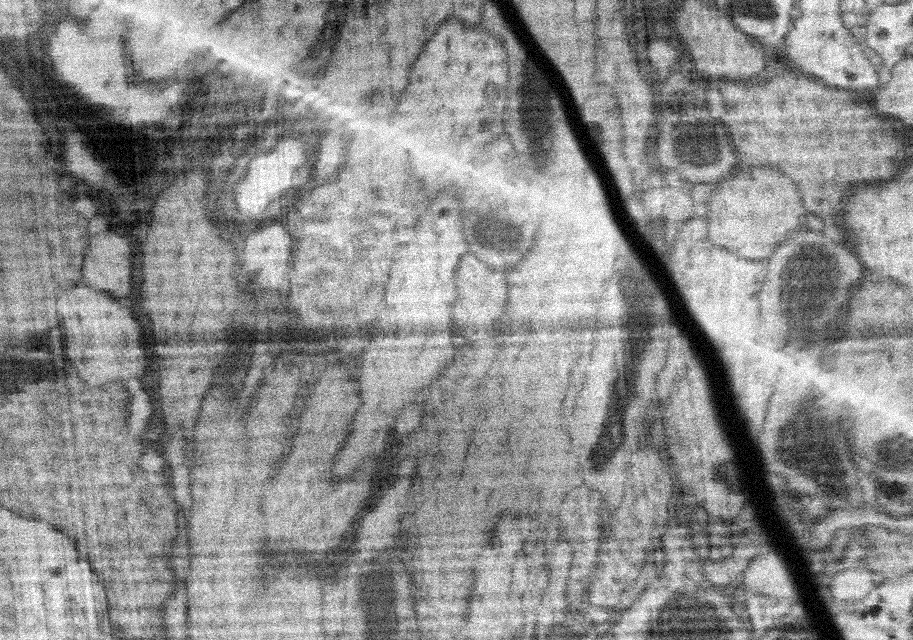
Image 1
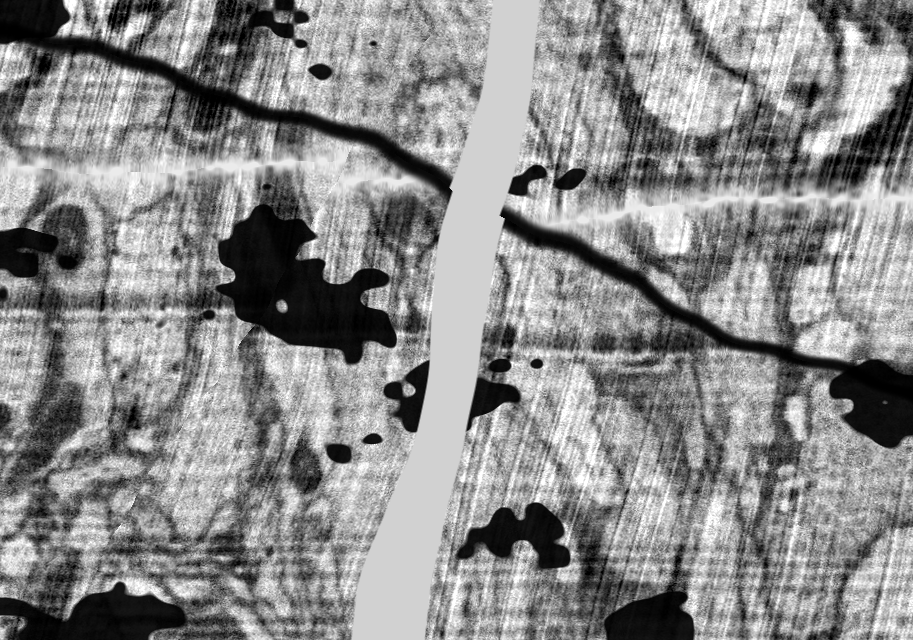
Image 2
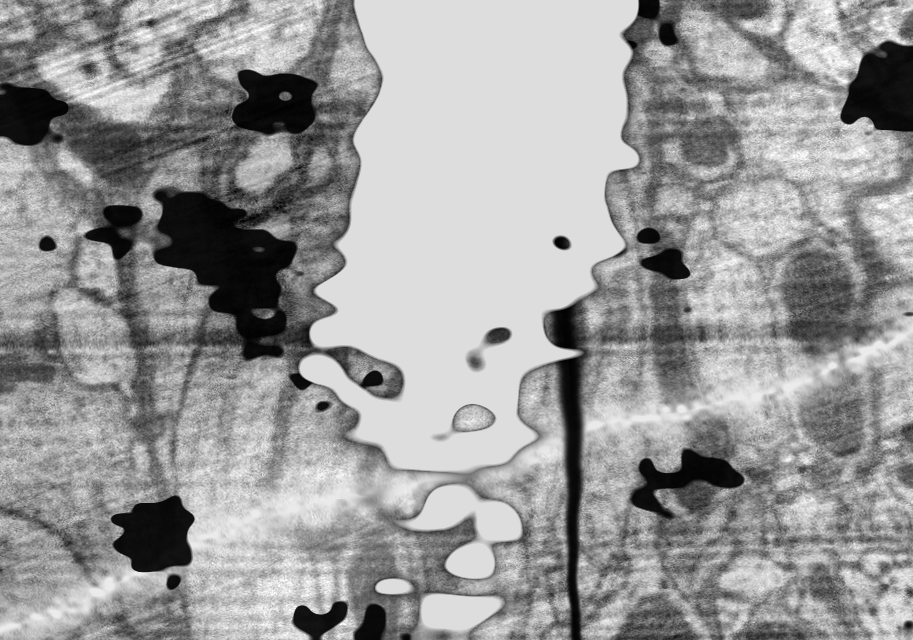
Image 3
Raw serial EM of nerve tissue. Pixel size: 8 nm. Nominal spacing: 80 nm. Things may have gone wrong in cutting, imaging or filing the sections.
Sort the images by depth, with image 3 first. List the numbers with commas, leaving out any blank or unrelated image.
3, 1, 2

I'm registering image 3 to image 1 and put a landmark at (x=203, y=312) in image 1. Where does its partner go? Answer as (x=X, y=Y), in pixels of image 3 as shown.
(x=189, y=313)

